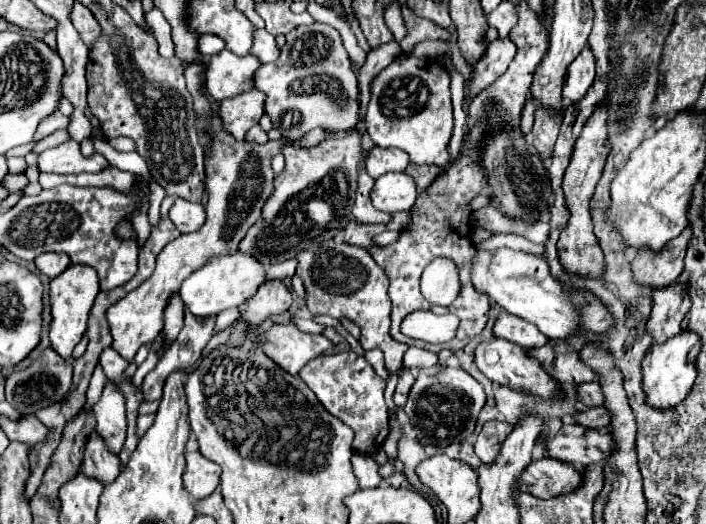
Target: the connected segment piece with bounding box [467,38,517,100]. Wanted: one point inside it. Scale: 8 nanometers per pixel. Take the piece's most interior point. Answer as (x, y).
(494, 62)

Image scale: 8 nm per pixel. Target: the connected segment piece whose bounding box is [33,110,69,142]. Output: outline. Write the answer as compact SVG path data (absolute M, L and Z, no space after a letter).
M53 112L51 116L47 116L47 118L43 118L41 122L39 122L39 128L37 128L37 132L35 132L35 136L33 136L33 142L39 142L39 140L43 140L45 136L49 136L51 132L55 132L55 130L59 130L59 128L65 128L67 126L67 116L63 116L61 112Z

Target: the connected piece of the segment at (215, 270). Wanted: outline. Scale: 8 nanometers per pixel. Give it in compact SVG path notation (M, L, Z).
M235 252L231 256L217 256L197 272L193 272L181 286L179 296L183 304L191 310L195 316L215 316L225 308L241 306L247 298L251 298L257 288L265 282L265 268L259 260L253 260L253 256L245 256L241 252Z

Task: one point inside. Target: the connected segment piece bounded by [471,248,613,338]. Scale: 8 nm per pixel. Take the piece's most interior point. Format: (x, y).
(519, 282)

